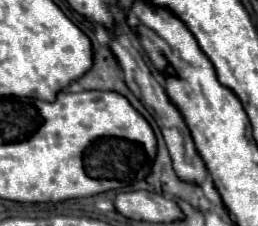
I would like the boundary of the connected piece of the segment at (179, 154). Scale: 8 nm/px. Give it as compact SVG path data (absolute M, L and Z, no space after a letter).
M116 25L114 33L112 33L112 53L116 55L116 59L118 59L118 63L120 63L122 71L124 71L126 85L142 101L142 105L148 109L148 113L154 117L156 125L160 127L160 131L164 135L164 141L168 145L172 163L174 163L174 171L178 173L178 177L182 181L192 181L192 183L202 185L202 181L206 177L206 165L204 165L202 157L196 153L196 147L194 147L192 135L190 135L190 131L188 131L188 127L184 123L184 117L180 115L178 107L168 99L168 95L164 91L164 85L162 85L162 79L158 77L158 73L152 69L152 65L144 57L138 37L126 25Z

